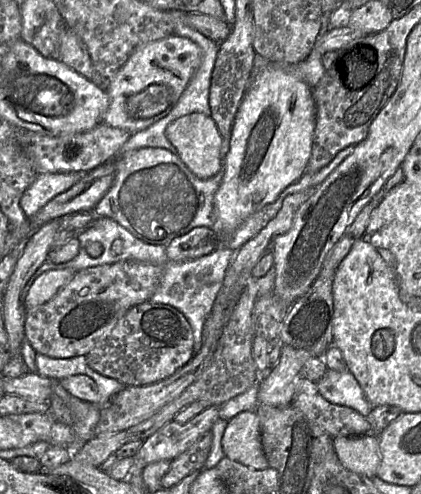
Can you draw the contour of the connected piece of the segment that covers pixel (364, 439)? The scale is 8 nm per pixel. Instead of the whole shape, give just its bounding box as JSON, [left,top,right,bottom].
[333,433,381,478]

